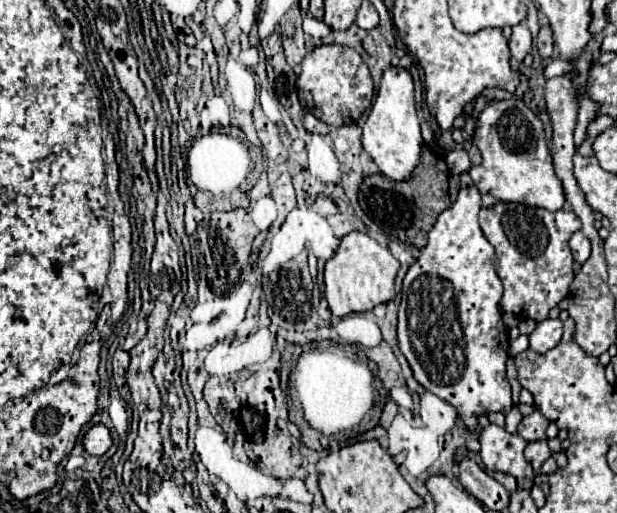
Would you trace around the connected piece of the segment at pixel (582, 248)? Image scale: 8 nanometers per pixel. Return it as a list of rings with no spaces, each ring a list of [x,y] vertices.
[[[576,232],[570,240],[570,248],[572,248],[572,254],[574,254],[574,260],[584,264],[588,258],[590,258],[590,240],[582,234],[582,232]]]

